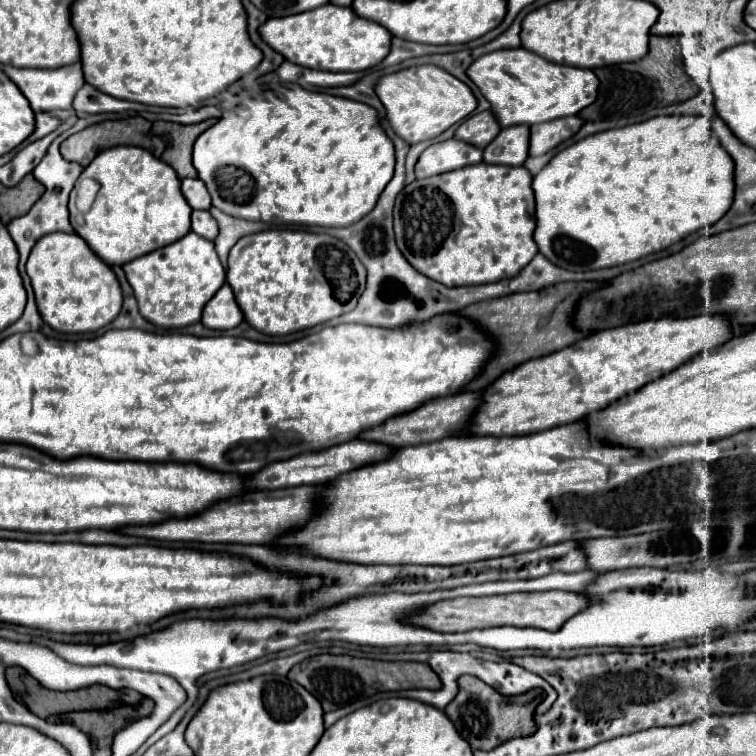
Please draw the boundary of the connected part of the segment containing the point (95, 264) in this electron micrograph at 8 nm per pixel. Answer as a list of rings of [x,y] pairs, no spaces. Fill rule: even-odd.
[[[49,233],[41,237],[27,261],[37,309],[43,321],[61,333],[87,333],[109,325],[121,311],[121,287],[115,273],[75,233]]]

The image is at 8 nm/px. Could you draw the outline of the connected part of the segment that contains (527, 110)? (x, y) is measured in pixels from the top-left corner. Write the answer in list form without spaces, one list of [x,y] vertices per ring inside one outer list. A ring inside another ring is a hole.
[[[523,47],[487,53],[471,63],[467,75],[491,103],[491,111],[501,127],[521,123],[535,125],[559,117],[577,115],[597,99],[599,87],[599,79],[591,69],[557,65]]]

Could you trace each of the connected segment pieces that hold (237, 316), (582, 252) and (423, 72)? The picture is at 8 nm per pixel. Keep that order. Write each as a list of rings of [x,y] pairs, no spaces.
[[[225,283],[215,295],[213,299],[205,305],[203,309],[203,319],[201,323],[209,329],[219,329],[219,331],[227,331],[237,327],[243,321],[243,313],[239,309],[239,305],[235,303],[233,291],[231,287]]]
[[[701,115],[653,117],[653,119],[647,119],[643,123],[635,123],[635,125],[627,125],[627,127],[621,127],[621,129],[609,129],[609,131],[601,131],[601,133],[589,135],[589,137],[577,141],[575,145],[559,151],[535,175],[533,191],[535,191],[535,201],[537,201],[537,207],[535,207],[537,227],[535,227],[535,235],[533,237],[535,237],[535,243],[539,247],[539,253],[545,255],[551,263],[555,263],[561,269],[567,269],[567,271],[593,271],[593,269],[615,267],[615,265],[623,265],[627,261],[635,261],[635,259],[647,257],[651,253],[657,253],[661,249],[667,249],[667,247],[679,243],[689,233],[699,231],[701,227],[709,227],[709,225],[717,223],[717,219],[721,219],[721,215],[725,215],[725,211],[729,211],[729,207],[733,203],[733,191],[735,191],[733,159],[721,147],[719,139],[711,133],[709,121],[705,117],[701,117]]]
[[[437,65],[409,67],[403,71],[385,75],[377,81],[375,93],[381,99],[383,107],[387,109],[387,119],[393,131],[401,139],[405,139],[409,145],[441,135],[451,125],[469,117],[477,107],[477,99],[473,91],[463,81],[439,69]]]

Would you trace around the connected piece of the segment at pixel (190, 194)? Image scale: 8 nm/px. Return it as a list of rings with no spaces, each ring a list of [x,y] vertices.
[[[183,179],[181,191],[193,209],[209,209],[211,207],[211,197],[207,193],[205,183],[201,183],[201,179]]]

